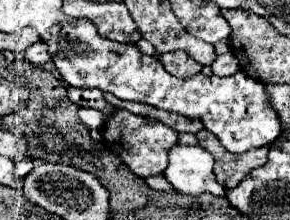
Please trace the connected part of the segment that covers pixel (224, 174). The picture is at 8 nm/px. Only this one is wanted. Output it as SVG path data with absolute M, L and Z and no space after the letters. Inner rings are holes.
M201 129L197 133L197 139L203 149L207 149L209 153L215 155L217 181L219 181L219 185L223 185L227 189L239 185L249 171L265 165L265 161L267 161L269 147L259 147L259 149L251 149L243 155L235 155L235 153L229 153L227 149L223 149L223 145L219 145L219 139L213 133L207 133L207 129Z

